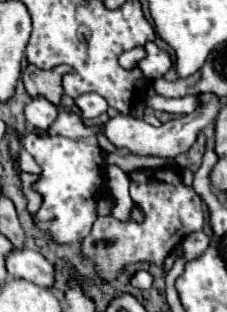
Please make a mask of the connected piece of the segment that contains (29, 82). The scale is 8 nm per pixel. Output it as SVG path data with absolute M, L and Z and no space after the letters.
M29 63L23 69L23 83L31 97L43 95L43 97L49 97L49 101L53 101L55 105L59 105L59 99L63 95L61 75L68 72L73 73L73 68L69 65L59 65L53 69L43 70Z

